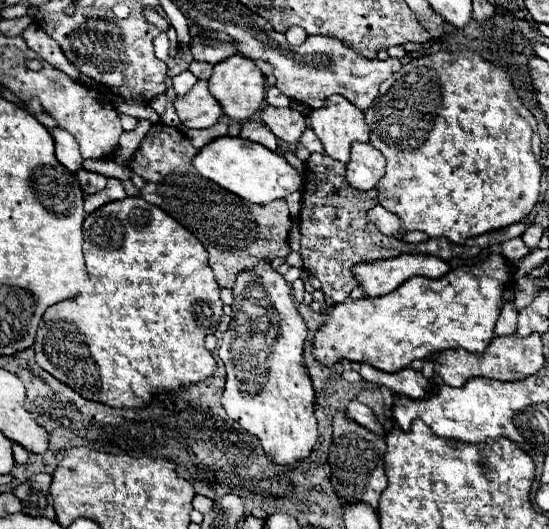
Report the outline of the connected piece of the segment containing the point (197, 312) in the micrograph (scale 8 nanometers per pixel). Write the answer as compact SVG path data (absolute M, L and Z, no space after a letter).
M124 197L122 201L110 201L108 205L102 205L96 209L96 213L86 215L84 219L84 257L86 257L86 267L90 273L90 279L94 281L94 293L92 295L80 295L74 299L60 301L52 307L46 309L38 335L34 341L34 351L36 351L36 363L46 369L50 375L54 375L58 381L64 381L72 389L76 389L82 397L106 403L110 407L138 407L150 403L152 395L158 391L174 391L180 385L188 383L198 383L210 377L216 371L216 361L212 353L204 347L204 337L216 331L216 325L220 323L222 315L222 301L220 301L220 285L214 279L214 273L208 265L208 251L188 229L184 229L174 217L164 213L160 207L144 201L142 197Z

